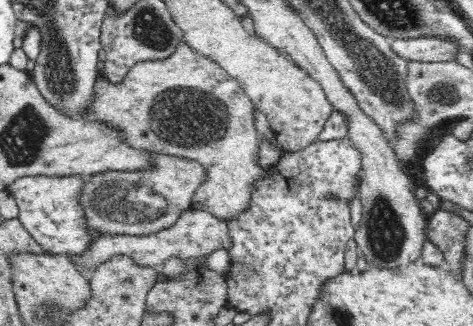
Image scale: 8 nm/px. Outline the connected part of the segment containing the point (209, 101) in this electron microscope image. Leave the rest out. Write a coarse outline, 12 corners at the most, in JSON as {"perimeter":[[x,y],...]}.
{"perimeter":[[182,42],[101,73],[78,118],[194,159],[226,221],[267,169],[253,102]]}

